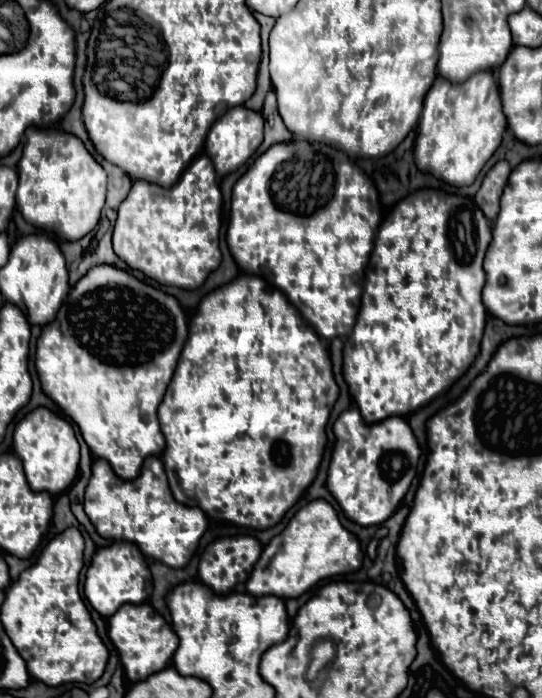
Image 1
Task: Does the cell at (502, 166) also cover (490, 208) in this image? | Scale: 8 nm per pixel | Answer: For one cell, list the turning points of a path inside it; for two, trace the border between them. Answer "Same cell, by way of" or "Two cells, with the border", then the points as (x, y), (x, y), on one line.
Same cell, by way of (498, 187)

